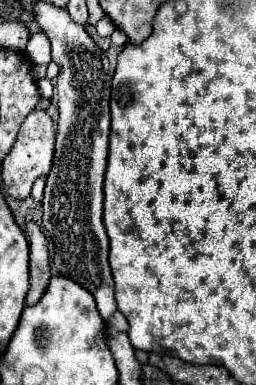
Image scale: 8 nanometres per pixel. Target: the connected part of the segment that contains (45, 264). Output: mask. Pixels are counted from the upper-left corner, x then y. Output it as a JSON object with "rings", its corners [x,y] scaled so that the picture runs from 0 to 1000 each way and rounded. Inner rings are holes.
{"rings":[[[121,569],[98,574],[98,610],[113,626],[113,730],[121,730],[98,787],[137,792],[176,761],[184,735],[199,725],[191,652],[184,652],[184,621],[137,574]]]}

